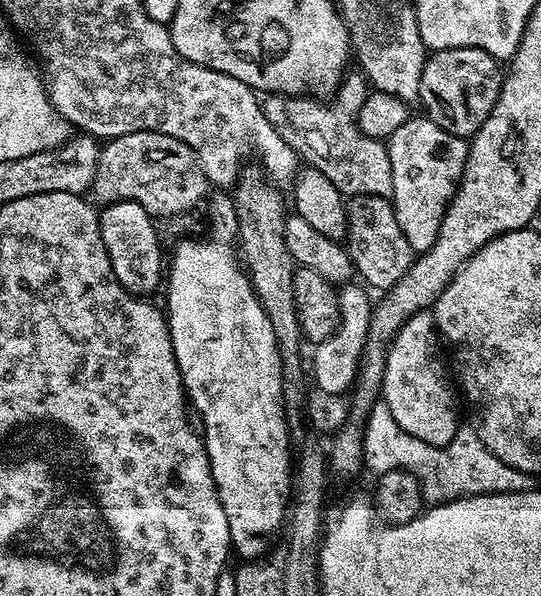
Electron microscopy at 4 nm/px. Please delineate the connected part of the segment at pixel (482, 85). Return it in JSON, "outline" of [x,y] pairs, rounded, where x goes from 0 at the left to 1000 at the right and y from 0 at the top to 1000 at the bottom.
{"outline":[[[856,77],[854,81],[824,81],[789,92],[776,136],[774,176],[784,176],[782,190],[799,203],[808,205],[817,216],[848,232],[871,233],[872,227],[891,215],[891,208],[906,195],[913,174],[924,159],[928,136],[928,111],[919,99],[908,97],[891,81]]]}

